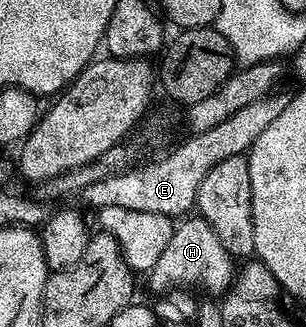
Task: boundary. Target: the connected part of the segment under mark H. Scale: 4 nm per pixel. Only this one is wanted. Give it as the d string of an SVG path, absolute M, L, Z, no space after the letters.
M194 214L183 219L175 227L172 238L168 238L168 246L164 246L164 254L160 254L156 266L148 273L151 286L170 288L173 284L194 284L197 280L202 280L203 286L210 291L207 293L224 294L227 292L236 275L228 274L228 272L236 272L236 270L228 270L228 262L226 262L228 258L224 258L222 254L223 244L216 242L216 238L212 240L212 236L218 235L212 234L212 226L202 219L201 215Z

